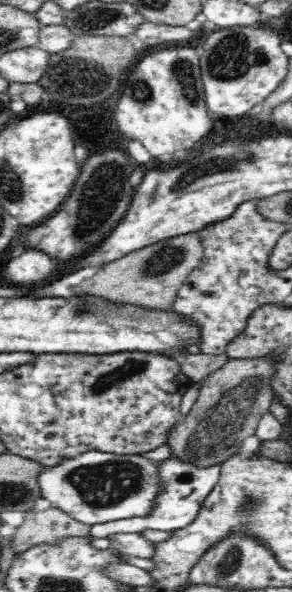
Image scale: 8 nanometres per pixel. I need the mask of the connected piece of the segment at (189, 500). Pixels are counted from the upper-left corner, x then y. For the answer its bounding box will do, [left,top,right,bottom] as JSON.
[90,457,220,537]

